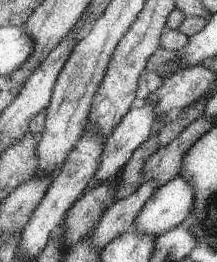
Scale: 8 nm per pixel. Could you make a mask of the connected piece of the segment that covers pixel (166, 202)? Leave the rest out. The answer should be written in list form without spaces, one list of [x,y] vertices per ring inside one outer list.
[[[181,175],[159,186],[135,218],[136,232],[156,238],[187,223],[195,206],[195,189]]]

